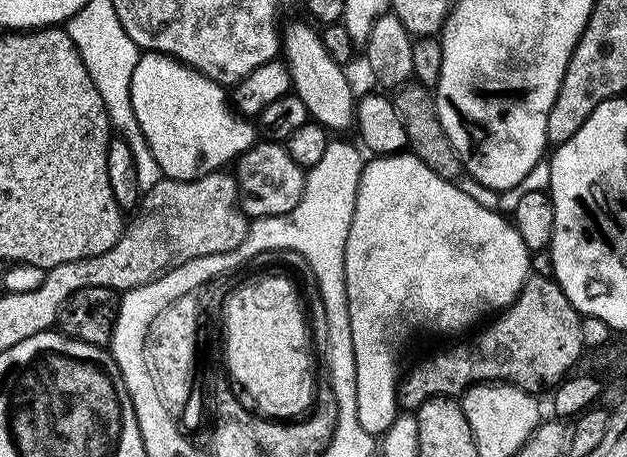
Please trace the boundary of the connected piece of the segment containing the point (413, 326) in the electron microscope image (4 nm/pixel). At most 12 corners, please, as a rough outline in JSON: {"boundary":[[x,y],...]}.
{"boundary":[[409,152],[362,168],[344,248],[356,420],[400,413],[398,341],[531,273],[513,221]]}

